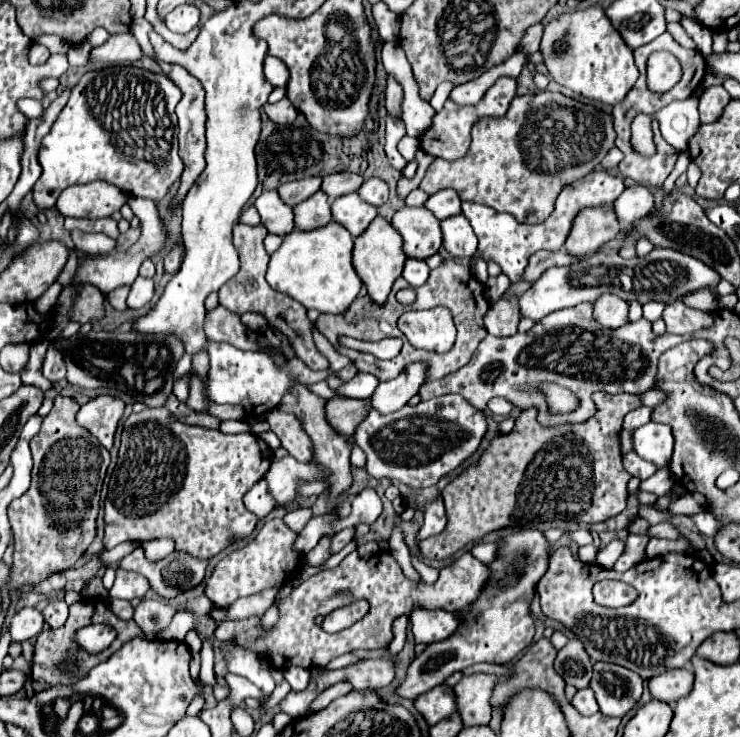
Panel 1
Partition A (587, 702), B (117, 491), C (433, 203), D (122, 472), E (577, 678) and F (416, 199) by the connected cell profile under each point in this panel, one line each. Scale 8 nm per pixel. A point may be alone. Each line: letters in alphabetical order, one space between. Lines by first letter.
A
B D
C
E
F

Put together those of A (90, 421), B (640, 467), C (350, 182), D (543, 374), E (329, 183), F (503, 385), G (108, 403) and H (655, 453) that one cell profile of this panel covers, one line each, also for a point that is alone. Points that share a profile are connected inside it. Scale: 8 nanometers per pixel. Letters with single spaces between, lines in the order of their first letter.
A G
B
C E
D F
H

